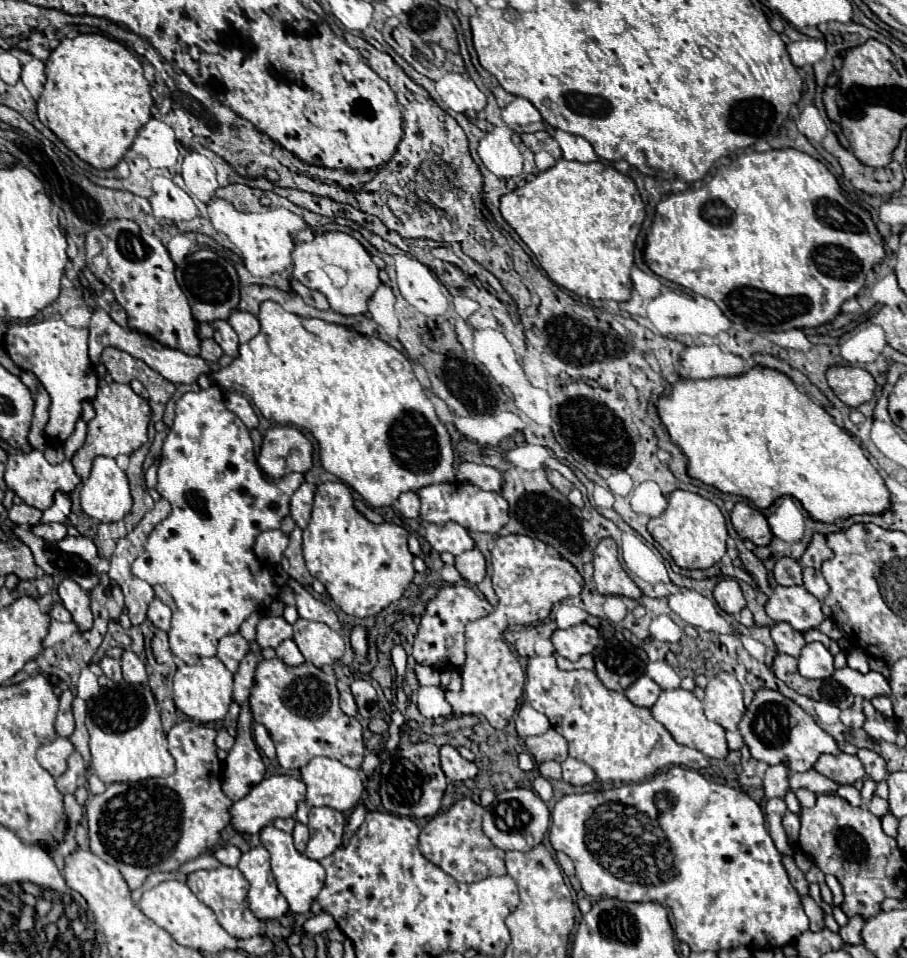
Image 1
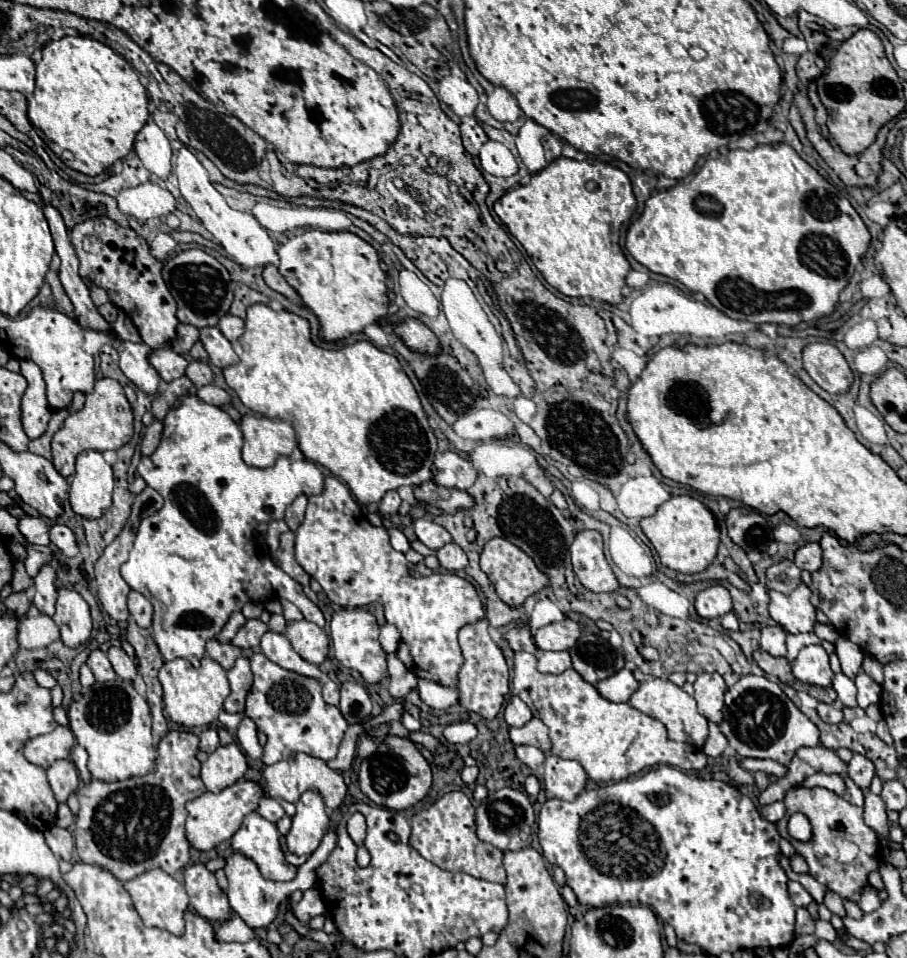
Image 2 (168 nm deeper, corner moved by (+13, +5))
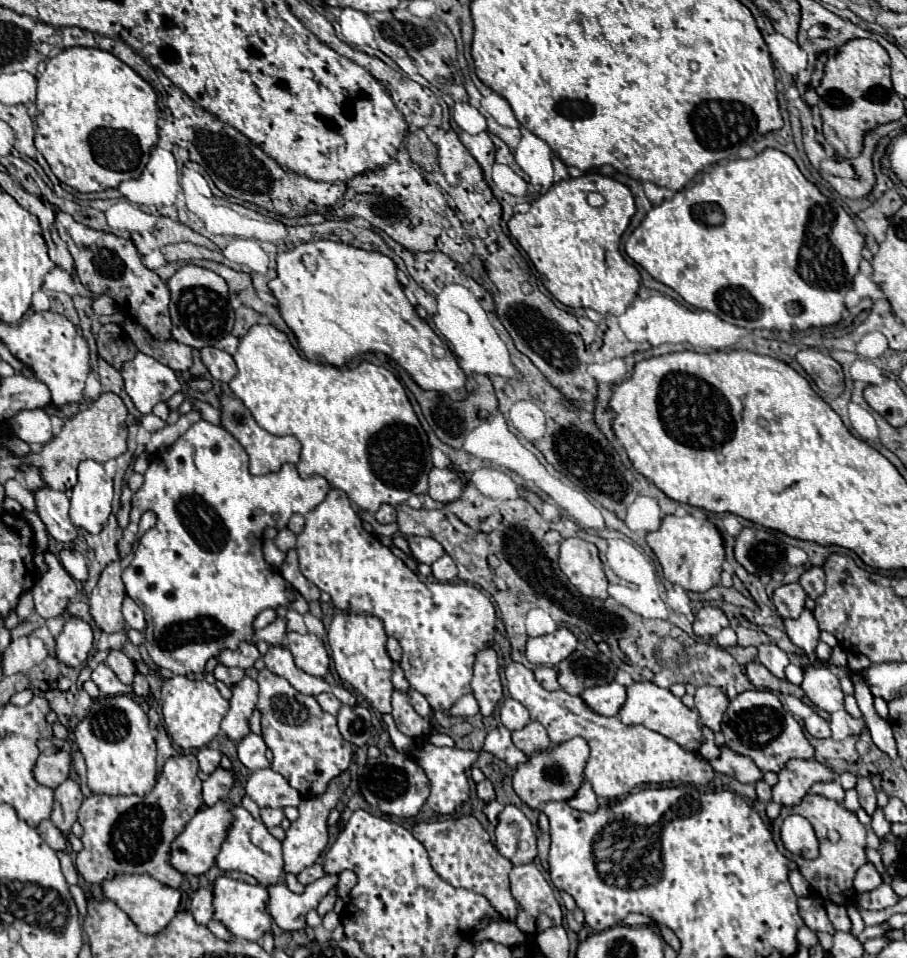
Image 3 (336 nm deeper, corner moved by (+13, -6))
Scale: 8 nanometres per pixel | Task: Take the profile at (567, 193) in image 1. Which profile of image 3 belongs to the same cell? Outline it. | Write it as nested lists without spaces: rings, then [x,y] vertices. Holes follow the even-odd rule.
[[[590,172],[580,178],[572,178],[552,186],[546,194],[542,194],[532,204],[530,212],[514,214],[514,218],[508,222],[508,228],[510,228],[510,234],[518,240],[518,244],[526,250],[526,254],[530,256],[532,264],[536,266],[542,278],[542,284],[556,300],[560,300],[564,306],[570,306],[570,308],[594,308],[600,314],[620,316],[632,304],[640,288],[640,272],[622,258],[618,248],[620,238],[628,228],[634,212],[636,212],[636,206],[634,206],[632,192],[624,184],[608,176],[602,176],[598,172]],[[590,192],[600,192],[606,198],[606,204],[602,208],[592,208],[586,202],[586,196]]]

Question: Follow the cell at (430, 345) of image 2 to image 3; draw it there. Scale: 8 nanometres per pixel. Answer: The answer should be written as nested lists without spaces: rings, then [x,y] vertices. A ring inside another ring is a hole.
[[[312,240],[306,242],[294,250],[280,252],[278,258],[278,276],[268,282],[270,292],[278,300],[276,308],[286,322],[286,326],[294,332],[300,350],[310,362],[322,362],[332,366],[344,366],[348,360],[352,360],[358,354],[364,352],[382,352],[394,362],[398,362],[412,380],[422,390],[434,390],[440,394],[446,394],[448,398],[462,400],[466,398],[466,380],[468,376],[458,366],[456,356],[450,352],[436,332],[428,326],[426,320],[422,320],[416,312],[416,308],[410,304],[410,300],[404,296],[404,288],[398,280],[398,268],[392,262],[392,258],[380,254],[380,252],[366,252],[342,242],[332,240]],[[310,254],[316,260],[316,270],[306,270],[302,258]]]

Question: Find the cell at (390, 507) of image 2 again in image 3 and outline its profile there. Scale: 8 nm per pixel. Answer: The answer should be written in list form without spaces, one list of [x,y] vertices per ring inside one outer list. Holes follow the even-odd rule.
[[[382,504],[380,510],[374,514],[374,518],[376,518],[380,524],[396,522],[396,510],[394,510],[394,506],[390,506],[390,504]]]

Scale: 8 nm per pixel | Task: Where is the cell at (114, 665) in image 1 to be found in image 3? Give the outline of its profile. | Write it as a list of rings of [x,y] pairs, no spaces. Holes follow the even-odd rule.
[[[100,664],[100,666],[92,672],[92,680],[94,680],[94,684],[100,688],[100,692],[106,694],[106,696],[134,694],[132,686],[126,686],[126,684],[118,682],[118,676],[116,676],[106,664]]]

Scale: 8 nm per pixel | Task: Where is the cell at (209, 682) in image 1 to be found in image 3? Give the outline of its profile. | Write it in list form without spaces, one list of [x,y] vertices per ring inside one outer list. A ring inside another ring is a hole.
[[[174,676],[162,686],[164,728],[170,740],[182,750],[196,750],[206,746],[220,732],[220,722],[226,716],[228,708],[228,700],[224,700],[218,688],[206,680],[188,680],[186,676]]]

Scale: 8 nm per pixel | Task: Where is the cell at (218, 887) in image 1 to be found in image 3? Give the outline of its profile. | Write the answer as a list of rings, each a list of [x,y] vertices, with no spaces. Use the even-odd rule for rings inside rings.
[[[198,888],[192,896],[192,904],[190,904],[190,912],[194,916],[194,920],[198,924],[208,924],[212,920],[214,914],[214,906],[212,906],[212,892],[206,888]]]

